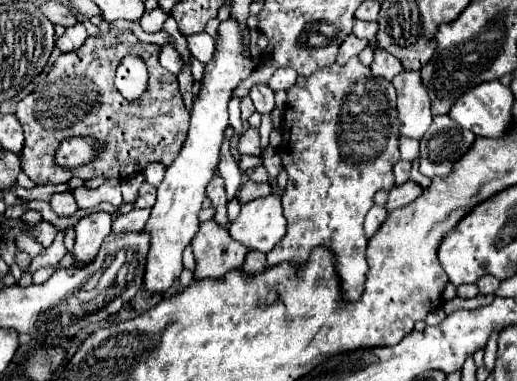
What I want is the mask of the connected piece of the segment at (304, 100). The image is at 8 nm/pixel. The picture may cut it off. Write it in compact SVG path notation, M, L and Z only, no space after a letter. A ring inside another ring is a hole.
M358 57L350 59L346 65L334 63L330 67L322 67L306 79L298 77L294 87L288 89L288 105L280 131L282 143L278 147L278 155L282 157L282 167L288 171L288 187L282 199L288 231L282 243L278 243L274 251L266 253L266 269L284 261L304 265L310 257L310 251L322 245L334 255L342 299L356 301L364 293L364 279L368 271L368 239L362 227L364 217L374 205L372 197L378 191L390 191L396 185L392 175L392 167L400 159L396 89L386 79L374 79L370 75L370 69L364 67Z

